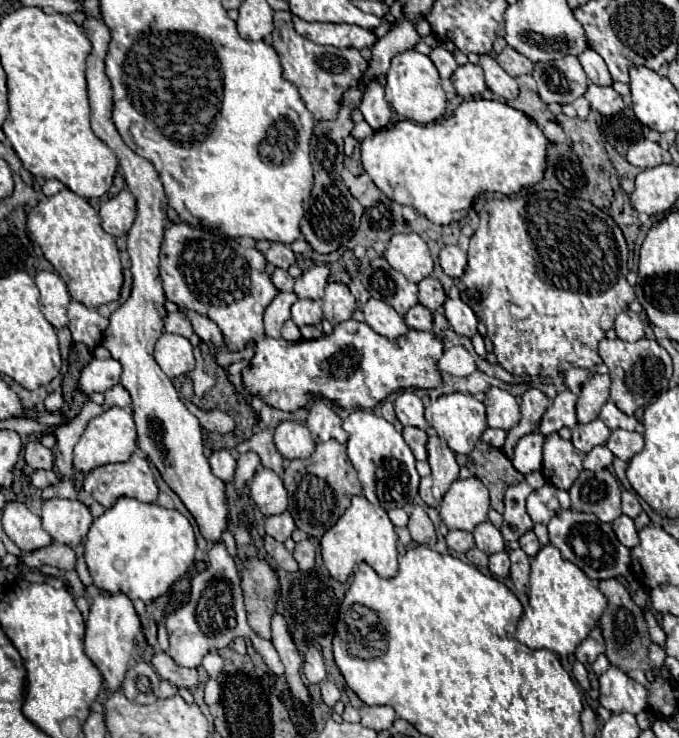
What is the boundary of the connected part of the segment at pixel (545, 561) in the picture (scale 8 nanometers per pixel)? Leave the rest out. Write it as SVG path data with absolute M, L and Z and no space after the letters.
M552 544L542 546L530 566L530 608L524 610L518 622L516 638L528 648L548 648L560 656L572 654L598 624L608 600L598 586L594 586L594 582L576 564L564 560L560 550Z

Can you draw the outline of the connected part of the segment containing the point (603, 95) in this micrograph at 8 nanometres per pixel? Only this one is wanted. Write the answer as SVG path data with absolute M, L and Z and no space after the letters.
M590 84L586 90L586 100L594 110L598 110L604 116L612 116L624 108L622 96L612 88L612 86L596 86Z

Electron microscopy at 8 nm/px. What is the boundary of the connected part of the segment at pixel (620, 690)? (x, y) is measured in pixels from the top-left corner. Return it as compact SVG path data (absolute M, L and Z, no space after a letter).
M610 666L600 676L600 704L610 712L632 712L638 714L648 706L647 690L634 682L630 676Z

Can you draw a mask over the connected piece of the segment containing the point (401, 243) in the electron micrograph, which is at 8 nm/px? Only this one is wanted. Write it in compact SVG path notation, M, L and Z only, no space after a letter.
M410 232L410 234L396 234L388 242L384 252L388 264L404 274L410 282L420 282L422 278L432 274L432 256L426 242Z

